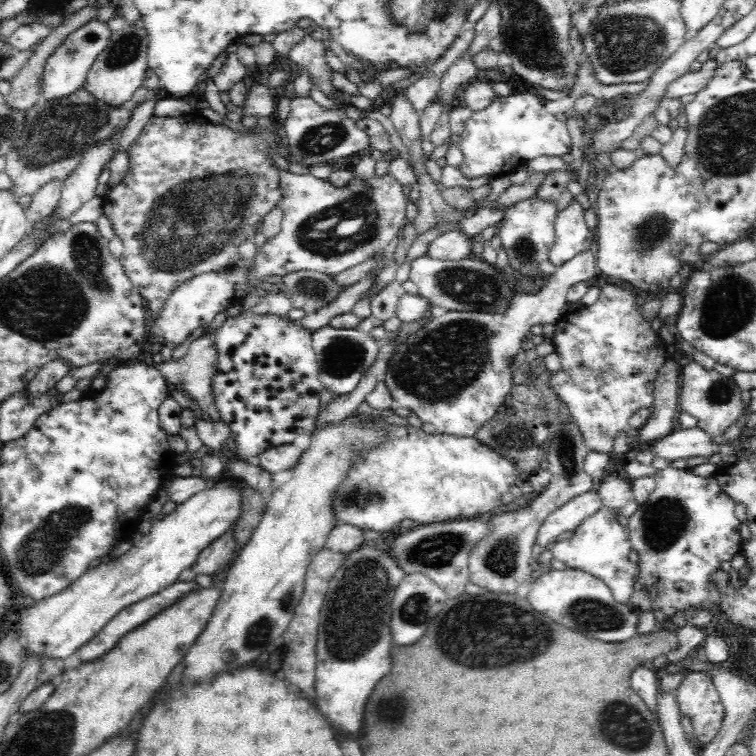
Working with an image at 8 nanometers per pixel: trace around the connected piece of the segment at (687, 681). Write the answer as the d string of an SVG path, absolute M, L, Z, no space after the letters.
M684 670L682 682L676 690L678 708L684 716L690 718L694 727L692 740L699 746L712 742L721 729L724 719L724 705L722 704L719 692L714 686L712 677L705 672Z

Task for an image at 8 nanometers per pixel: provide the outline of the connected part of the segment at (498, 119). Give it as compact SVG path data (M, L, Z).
M524 90L516 91L510 96L497 96L494 102L482 110L474 111L466 121L464 132L460 135L459 148L464 155L464 160L459 170L466 178L480 178L480 176L508 176L524 164L524 160L533 160L541 155L562 157L568 154L568 130L566 124L560 122L556 116L546 112L540 96L533 96Z

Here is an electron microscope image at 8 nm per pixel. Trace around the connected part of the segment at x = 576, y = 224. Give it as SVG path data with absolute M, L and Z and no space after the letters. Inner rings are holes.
M572 201L567 208L557 212L554 242L547 250L548 260L554 266L560 266L580 251L589 249L594 239L594 231L588 229L584 221L584 208Z

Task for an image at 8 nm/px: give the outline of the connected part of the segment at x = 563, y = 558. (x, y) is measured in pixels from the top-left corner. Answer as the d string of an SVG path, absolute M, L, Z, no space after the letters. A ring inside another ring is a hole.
M604 506L593 516L590 516L574 532L570 532L555 541L551 550L554 559L566 564L568 569L584 570L587 574L603 580L612 591L616 602L630 605L630 596L634 590L634 582L638 580L638 563L630 562L629 532L620 525L610 509Z

